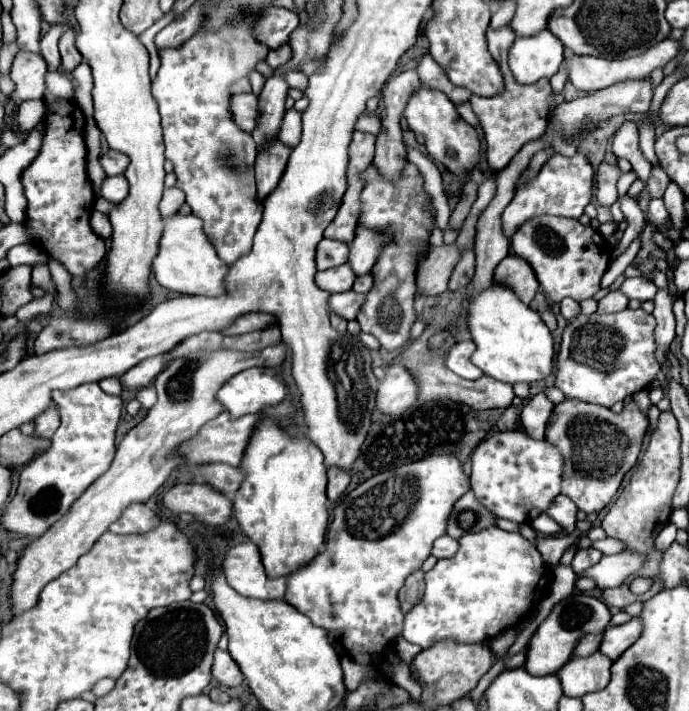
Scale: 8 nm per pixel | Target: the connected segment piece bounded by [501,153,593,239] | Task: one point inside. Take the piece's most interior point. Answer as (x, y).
(564, 185)

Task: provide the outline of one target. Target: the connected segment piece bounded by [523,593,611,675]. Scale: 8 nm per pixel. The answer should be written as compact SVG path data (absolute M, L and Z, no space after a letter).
M573 593L571 597L559 601L551 609L547 619L537 627L535 635L531 637L531 641L527 645L527 655L525 655L523 667L531 675L555 675L569 661L573 647L583 637L581 629L585 629L585 635L593 633L593 631L603 631L609 625L609 619L611 619L611 613L603 601L599 601L591 595L585 595L585 593Z

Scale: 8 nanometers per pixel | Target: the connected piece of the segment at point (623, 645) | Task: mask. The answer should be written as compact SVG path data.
M633 617L629 623L619 625L619 627L609 627L605 631L599 651L615 661L627 647L631 647L641 637L641 633L643 633L641 617Z

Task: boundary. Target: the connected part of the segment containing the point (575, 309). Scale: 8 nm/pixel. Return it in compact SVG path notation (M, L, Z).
M563 299L561 301L561 315L569 321L569 319L573 319L575 315L579 315L579 311L581 311L581 307L579 307L579 303L575 301L575 299Z

